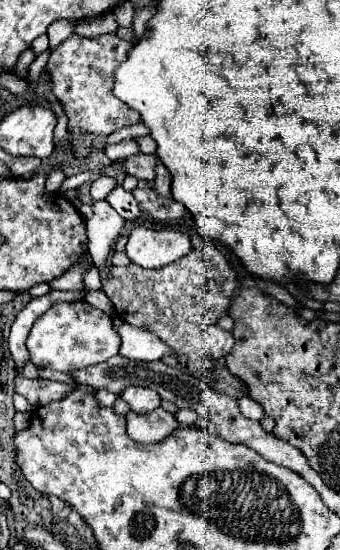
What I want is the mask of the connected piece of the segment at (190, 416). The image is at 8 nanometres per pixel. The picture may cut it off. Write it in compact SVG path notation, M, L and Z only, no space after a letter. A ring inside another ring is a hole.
M179 410L179 412L175 414L175 418L177 418L177 422L179 422L181 426L195 426L197 420L199 420L199 414L193 412L193 410Z

